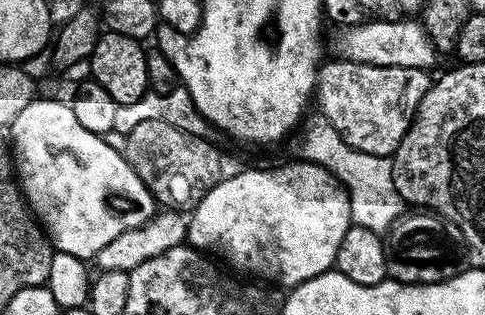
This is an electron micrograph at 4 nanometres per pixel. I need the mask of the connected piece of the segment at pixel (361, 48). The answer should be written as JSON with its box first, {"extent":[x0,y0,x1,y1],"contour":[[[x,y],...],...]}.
{"extent":[333,18,439,69],"contour":[[[402,18],[395,22],[370,19],[368,22],[354,24],[351,28],[341,28],[338,36],[333,40],[333,48],[338,57],[351,62],[363,62],[371,66],[399,66],[400,68],[432,69],[432,64],[439,59],[437,47],[433,45],[433,38],[416,19]]]}

